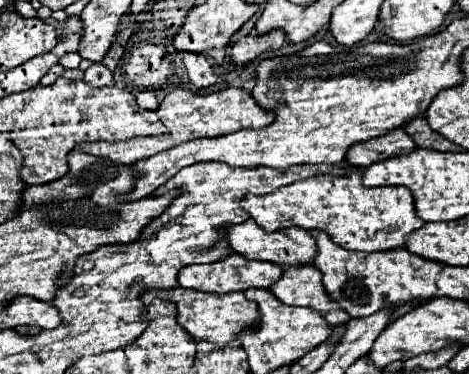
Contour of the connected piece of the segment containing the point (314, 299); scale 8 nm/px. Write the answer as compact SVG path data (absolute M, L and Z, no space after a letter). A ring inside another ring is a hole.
M312 264L288 266L280 280L270 286L270 292L288 306L308 306L318 312L340 310L322 288L322 274Z

